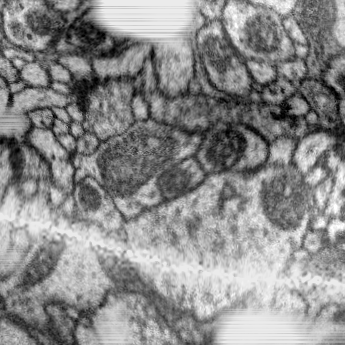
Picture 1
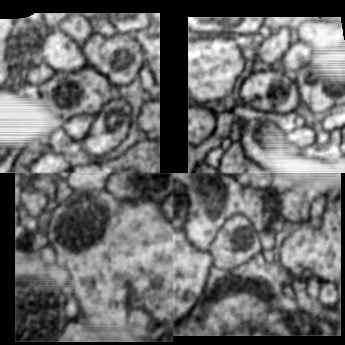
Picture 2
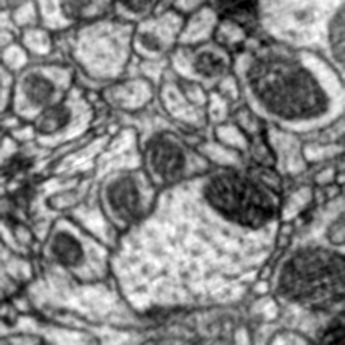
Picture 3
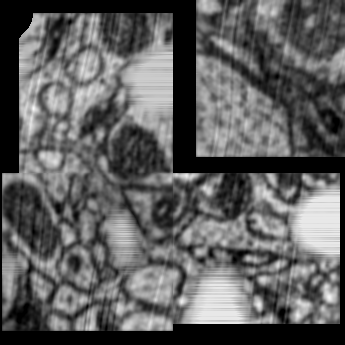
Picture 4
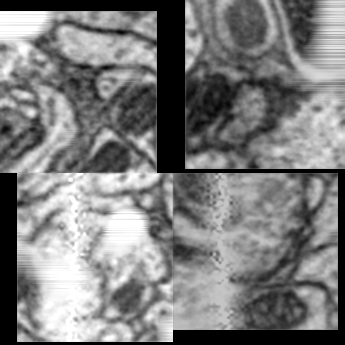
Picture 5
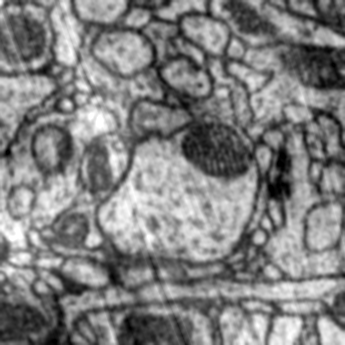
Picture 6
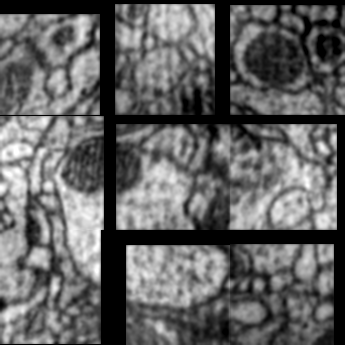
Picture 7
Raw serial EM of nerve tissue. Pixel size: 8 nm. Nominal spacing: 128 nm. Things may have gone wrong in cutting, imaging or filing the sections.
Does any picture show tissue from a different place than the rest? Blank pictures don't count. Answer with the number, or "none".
5

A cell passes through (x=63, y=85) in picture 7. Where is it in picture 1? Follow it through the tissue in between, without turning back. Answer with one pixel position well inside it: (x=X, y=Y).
(x=292, y=71)

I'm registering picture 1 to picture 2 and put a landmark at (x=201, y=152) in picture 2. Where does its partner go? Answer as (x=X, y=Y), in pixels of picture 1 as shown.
(x=162, y=105)

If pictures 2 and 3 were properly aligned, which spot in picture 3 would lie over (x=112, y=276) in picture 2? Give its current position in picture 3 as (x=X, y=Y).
(x=225, y=257)

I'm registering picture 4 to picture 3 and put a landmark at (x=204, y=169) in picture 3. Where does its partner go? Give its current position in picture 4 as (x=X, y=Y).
(x=131, y=179)

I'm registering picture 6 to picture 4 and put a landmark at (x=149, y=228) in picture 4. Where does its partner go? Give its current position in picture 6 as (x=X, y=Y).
(x=163, y=103)

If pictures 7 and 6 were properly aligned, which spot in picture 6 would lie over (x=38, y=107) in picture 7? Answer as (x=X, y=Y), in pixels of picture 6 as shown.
(x=254, y=64)

